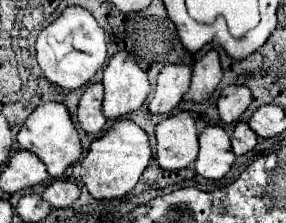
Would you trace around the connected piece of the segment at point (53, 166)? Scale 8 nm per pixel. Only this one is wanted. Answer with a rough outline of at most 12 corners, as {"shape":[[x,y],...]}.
{"shape":[[62,103],[38,105],[18,145],[60,177],[82,157]]}

